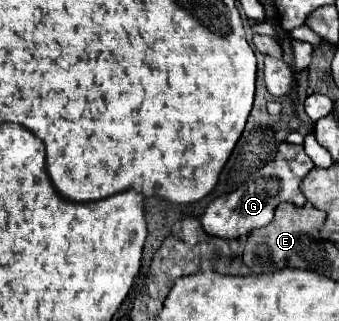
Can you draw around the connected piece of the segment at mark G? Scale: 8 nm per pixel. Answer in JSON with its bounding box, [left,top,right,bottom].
[200,143,314,239]

